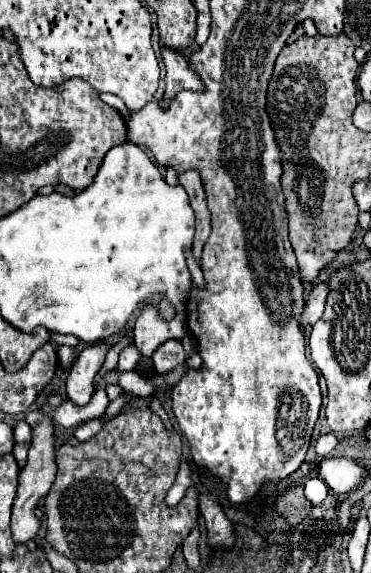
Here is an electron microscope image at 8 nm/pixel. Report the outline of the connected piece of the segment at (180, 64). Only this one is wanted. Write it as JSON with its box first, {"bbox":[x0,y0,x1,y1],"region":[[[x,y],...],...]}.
{"bbox":[160,44,202,110],"region":[[[160,44],[162,58],[166,64],[166,90],[164,98],[160,100],[160,106],[166,110],[170,106],[170,100],[180,92],[180,90],[202,90],[200,78],[188,68],[188,62],[184,60],[180,50],[170,50],[170,46]]]}

